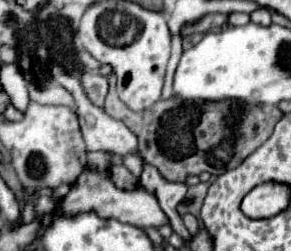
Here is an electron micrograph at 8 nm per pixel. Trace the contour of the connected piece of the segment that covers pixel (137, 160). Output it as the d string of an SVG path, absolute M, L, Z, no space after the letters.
M125 155L123 157L123 165L135 175L135 177L139 177L141 175L141 169L143 169L143 161L141 161L141 157L139 155Z

